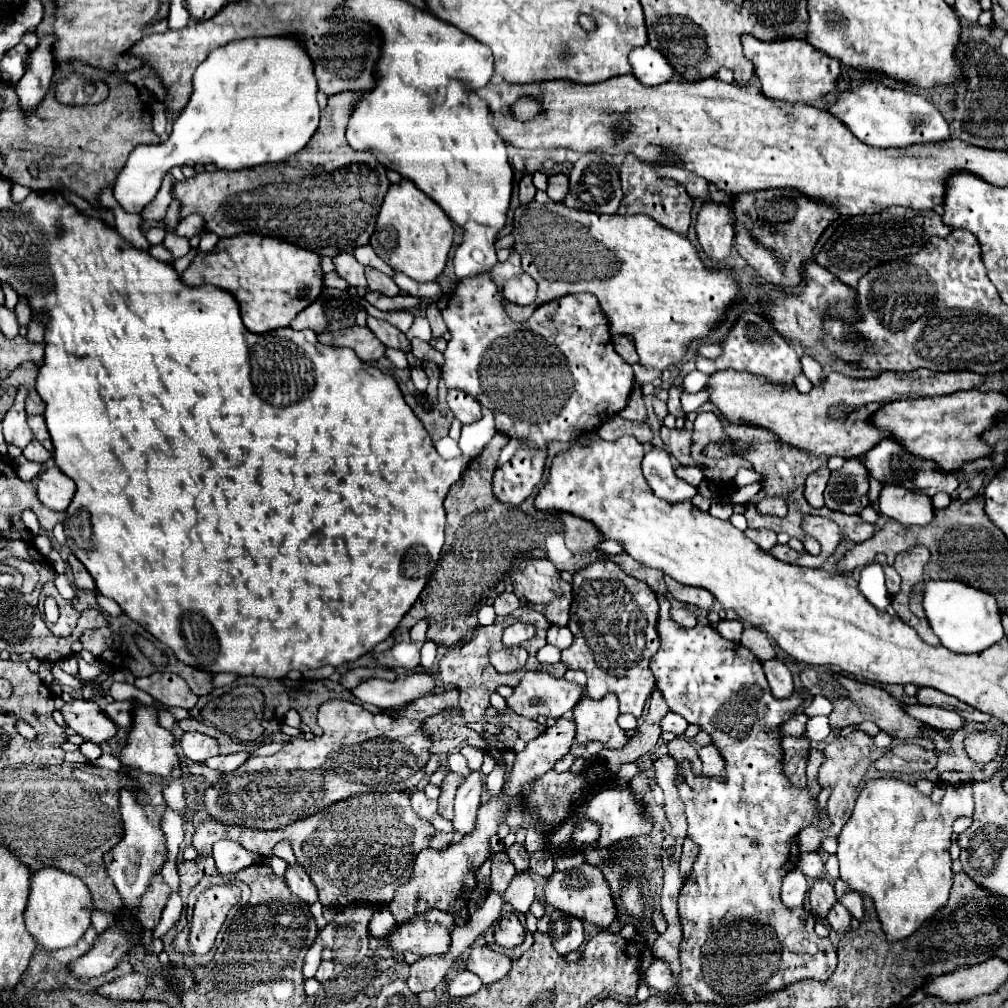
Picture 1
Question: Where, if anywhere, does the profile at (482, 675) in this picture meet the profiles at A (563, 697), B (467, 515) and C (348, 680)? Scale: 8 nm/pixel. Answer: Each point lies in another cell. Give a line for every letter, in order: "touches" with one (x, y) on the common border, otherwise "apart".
A: touches (520, 680)
B: touches (465, 639)
C: apart

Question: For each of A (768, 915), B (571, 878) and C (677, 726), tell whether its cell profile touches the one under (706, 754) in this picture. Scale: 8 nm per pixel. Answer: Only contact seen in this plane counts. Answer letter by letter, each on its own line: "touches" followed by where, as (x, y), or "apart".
A: touches (723, 760)
B: apart
C: apart

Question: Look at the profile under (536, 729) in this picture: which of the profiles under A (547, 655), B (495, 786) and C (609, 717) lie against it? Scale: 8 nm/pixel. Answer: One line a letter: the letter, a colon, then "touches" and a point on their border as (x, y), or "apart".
A: apart
B: apart
C: apart

